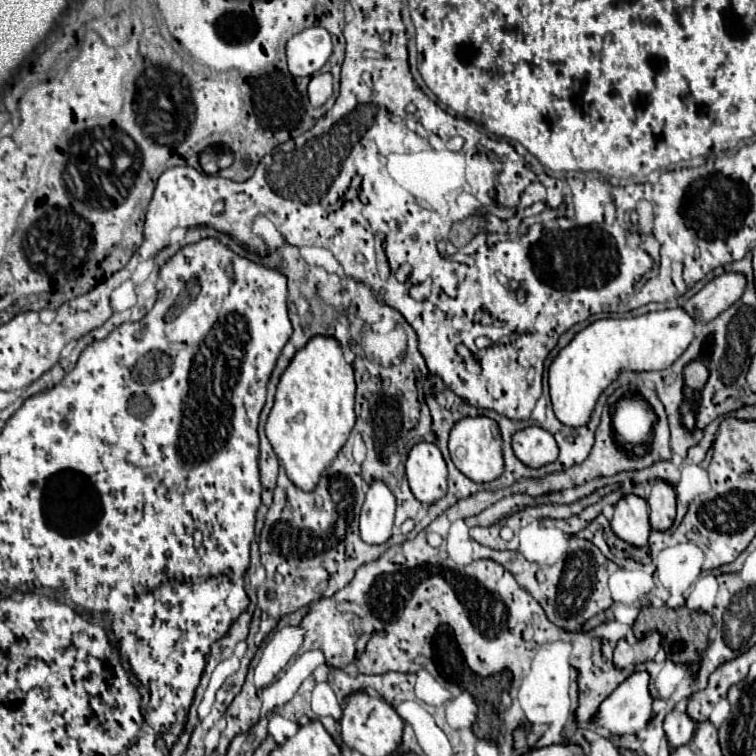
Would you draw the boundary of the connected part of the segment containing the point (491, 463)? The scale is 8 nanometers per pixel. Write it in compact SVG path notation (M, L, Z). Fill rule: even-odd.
M485 415L463 417L461 421L457 421L457 425L453 425L453 433L449 435L449 451L451 451L451 459L455 467L477 483L493 481L503 471L501 433L499 433L497 423Z

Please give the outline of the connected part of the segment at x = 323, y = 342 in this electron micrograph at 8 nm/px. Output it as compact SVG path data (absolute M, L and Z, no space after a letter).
M315 335L295 353L277 385L275 405L265 433L289 479L303 491L311 491L323 469L331 465L355 425L355 371L343 357L335 337Z

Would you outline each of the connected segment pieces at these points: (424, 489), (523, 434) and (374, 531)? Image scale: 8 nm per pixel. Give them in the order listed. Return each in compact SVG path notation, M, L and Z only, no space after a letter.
M421 441L407 457L407 479L421 503L435 503L447 493L447 465L437 445Z
M531 425L517 431L513 435L513 451L529 467L547 465L555 461L559 453L553 435L539 425Z
M373 481L367 489L365 503L361 509L359 519L361 539L371 545L385 543L391 537L393 517L395 517L395 497L391 489L383 481Z

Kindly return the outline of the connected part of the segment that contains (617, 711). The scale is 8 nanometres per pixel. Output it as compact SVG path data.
M631 673L599 707L593 721L613 735L629 735L641 731L653 717L653 695L649 691L649 673Z

